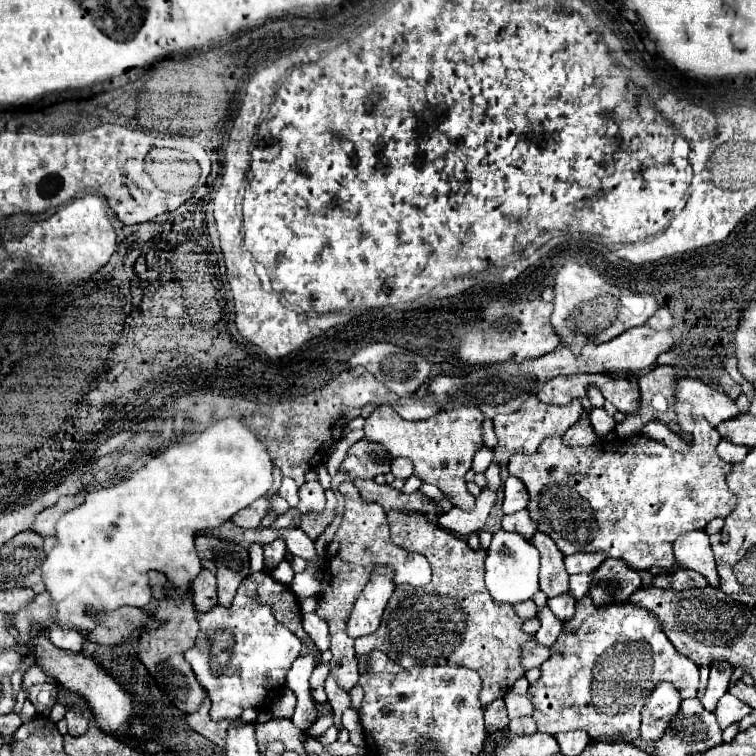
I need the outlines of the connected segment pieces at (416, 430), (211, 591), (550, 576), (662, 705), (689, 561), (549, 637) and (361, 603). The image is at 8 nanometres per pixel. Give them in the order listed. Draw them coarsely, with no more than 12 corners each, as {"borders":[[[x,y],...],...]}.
{"borders":[[[391,406],[365,438],[411,458],[415,474],[471,512],[465,486],[483,446],[475,406],[403,420]],[[205,568],[191,584],[197,612],[217,604],[215,574]],[[543,532],[531,542],[541,554],[541,590],[547,598],[569,590],[563,554]],[[659,682],[641,710],[641,738],[657,740],[679,710],[671,682]],[[687,532],[675,540],[681,568],[719,586],[713,550],[705,532]],[[549,606],[539,608],[541,622],[535,640],[553,646],[563,622]],[[379,566],[347,622],[351,638],[379,628],[395,590],[391,570]]]}

